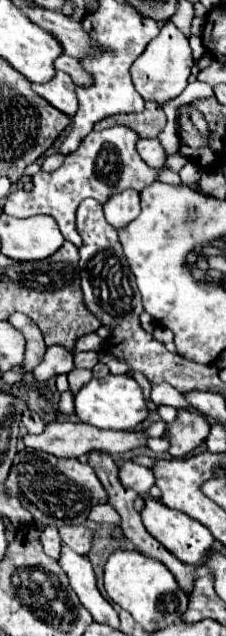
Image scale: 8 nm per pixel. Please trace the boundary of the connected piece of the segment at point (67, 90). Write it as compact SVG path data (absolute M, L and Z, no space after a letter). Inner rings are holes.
M56 71L56 75L48 83L34 83L32 91L38 93L42 99L46 99L50 105L60 109L66 115L74 115L78 109L78 101L74 95L74 85L70 75Z

